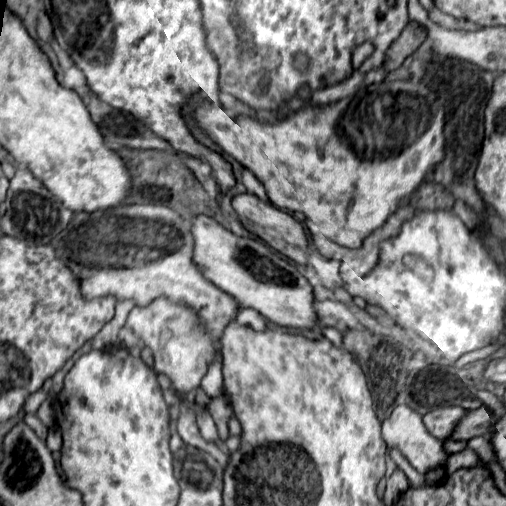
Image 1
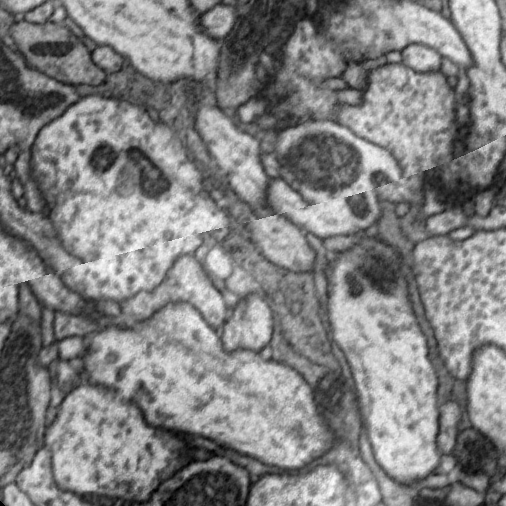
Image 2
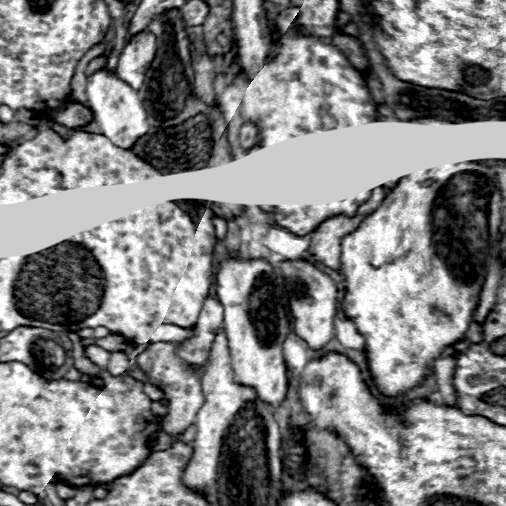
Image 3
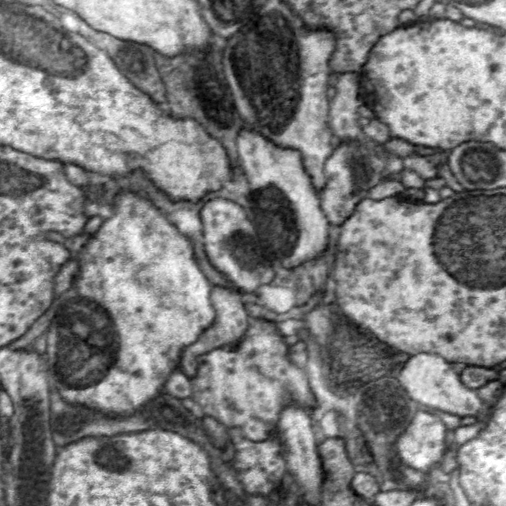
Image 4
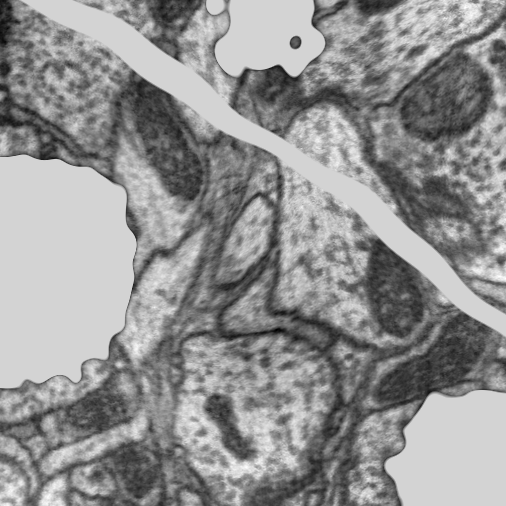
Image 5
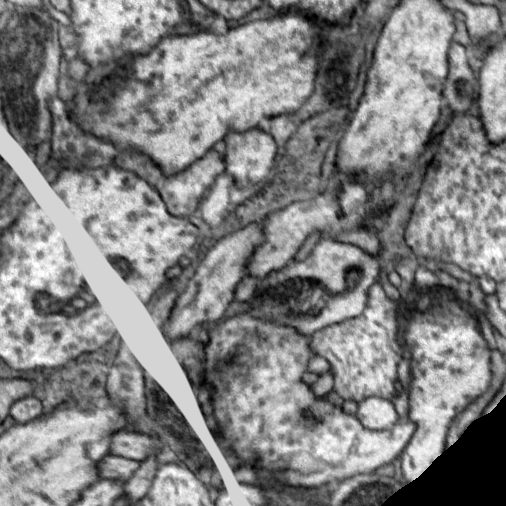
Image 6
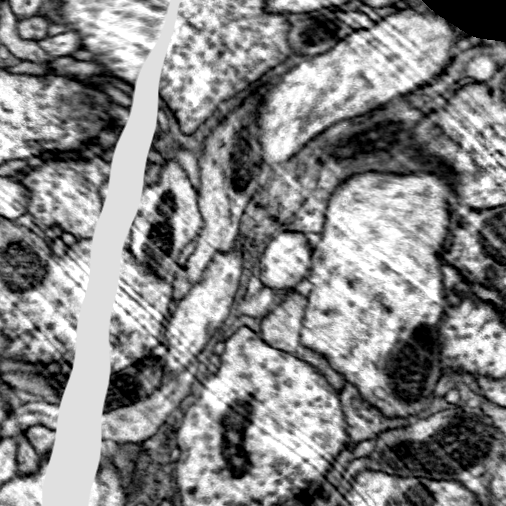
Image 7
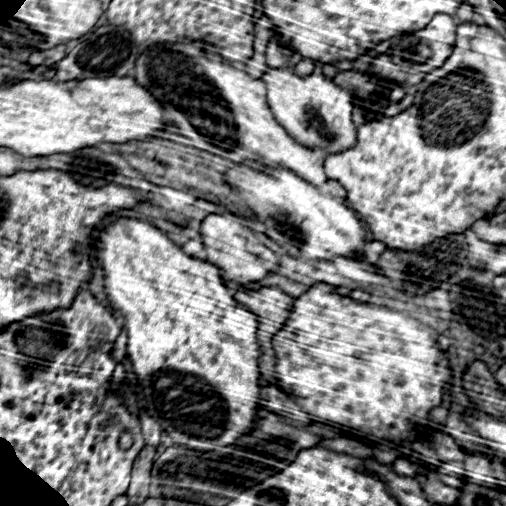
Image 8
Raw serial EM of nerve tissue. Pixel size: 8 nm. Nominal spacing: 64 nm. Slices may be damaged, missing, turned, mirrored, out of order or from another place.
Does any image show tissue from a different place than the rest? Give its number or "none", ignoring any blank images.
none

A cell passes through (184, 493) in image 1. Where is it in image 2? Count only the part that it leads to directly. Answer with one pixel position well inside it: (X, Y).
(419, 57)

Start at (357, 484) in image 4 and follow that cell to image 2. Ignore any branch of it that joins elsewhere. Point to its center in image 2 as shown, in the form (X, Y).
(110, 60)

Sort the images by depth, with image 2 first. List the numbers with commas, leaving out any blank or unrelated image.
2, 6, 7, 5, 8, 1, 3, 4

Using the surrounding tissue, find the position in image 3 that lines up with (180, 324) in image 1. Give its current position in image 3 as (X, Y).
(190, 372)

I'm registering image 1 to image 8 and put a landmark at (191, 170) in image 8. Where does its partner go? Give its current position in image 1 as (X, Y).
(189, 195)

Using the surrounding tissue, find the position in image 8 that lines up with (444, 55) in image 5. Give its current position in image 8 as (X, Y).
(18, 318)

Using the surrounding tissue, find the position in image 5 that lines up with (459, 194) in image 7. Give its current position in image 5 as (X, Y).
(356, 96)

